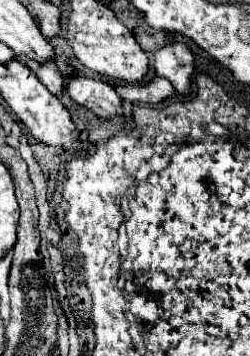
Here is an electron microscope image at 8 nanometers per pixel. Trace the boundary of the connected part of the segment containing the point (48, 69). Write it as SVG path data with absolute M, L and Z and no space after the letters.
M48 61L46 65L38 65L36 77L48 87L50 93L60 95L64 91L64 75L58 71L54 61Z

